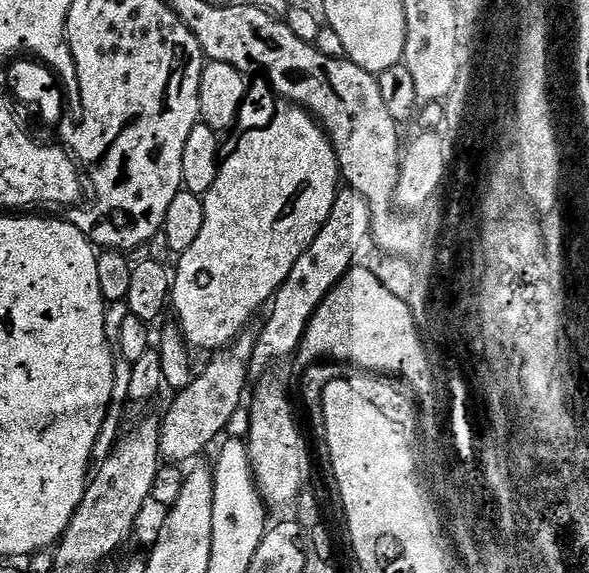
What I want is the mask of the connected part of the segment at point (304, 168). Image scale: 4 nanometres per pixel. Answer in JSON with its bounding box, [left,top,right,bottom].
[171,100,339,351]

